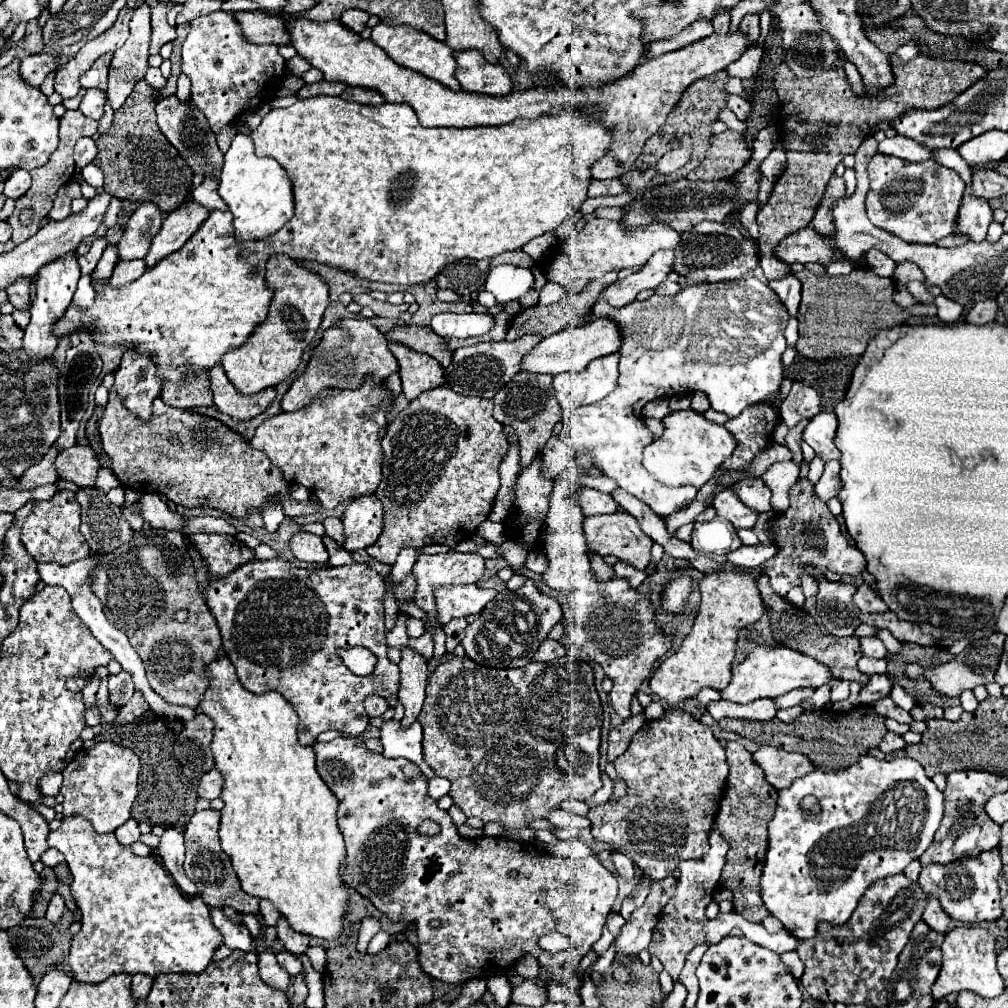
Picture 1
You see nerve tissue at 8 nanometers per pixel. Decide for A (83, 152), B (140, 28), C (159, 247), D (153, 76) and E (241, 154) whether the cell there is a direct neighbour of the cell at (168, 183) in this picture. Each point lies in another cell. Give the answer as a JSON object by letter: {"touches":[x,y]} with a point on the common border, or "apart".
{"A":{"touches":[96,151]},"B":{"touches":[129,94]},"C":{"touches":[173,210]},"D":{"touches":[149,83]},"E":"apart"}

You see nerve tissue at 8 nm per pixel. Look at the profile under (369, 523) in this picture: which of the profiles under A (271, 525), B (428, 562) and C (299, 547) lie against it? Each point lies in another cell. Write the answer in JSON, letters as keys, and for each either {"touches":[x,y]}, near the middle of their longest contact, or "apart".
{"A":"apart","B":"apart","C":"apart"}

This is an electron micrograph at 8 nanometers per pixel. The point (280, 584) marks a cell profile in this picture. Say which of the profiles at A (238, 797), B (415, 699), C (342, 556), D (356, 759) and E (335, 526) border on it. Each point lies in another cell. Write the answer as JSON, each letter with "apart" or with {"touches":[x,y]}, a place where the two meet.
{"A":{"touches":[270,691]},"B":{"touches":[399,680]},"C":{"touches":[342,565]},"D":{"touches":[350,735]},"E":"apart"}

